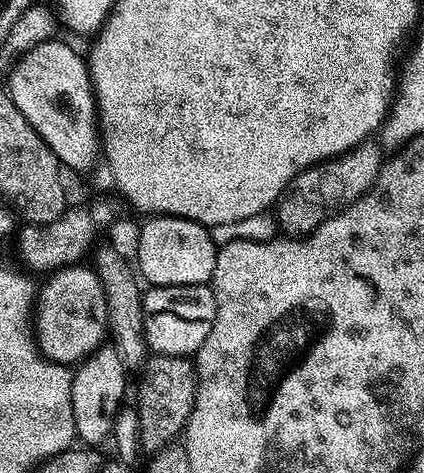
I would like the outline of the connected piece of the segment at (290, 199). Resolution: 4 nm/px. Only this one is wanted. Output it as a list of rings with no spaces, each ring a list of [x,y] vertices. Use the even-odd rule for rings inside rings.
[[[366,140],[345,155],[301,171],[278,200],[275,209],[278,228],[286,236],[302,238],[313,232],[319,224],[368,194],[385,164],[385,156],[383,157],[380,146],[382,144],[376,140]]]

